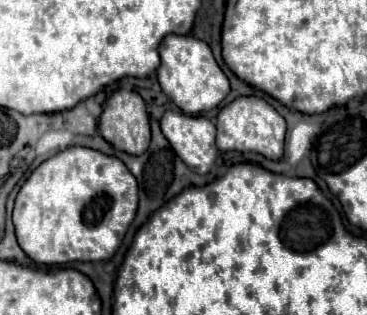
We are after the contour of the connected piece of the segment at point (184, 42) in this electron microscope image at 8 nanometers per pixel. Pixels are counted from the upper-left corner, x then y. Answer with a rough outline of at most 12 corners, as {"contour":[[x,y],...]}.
{"contour":[[191,35],[159,45],[157,79],[185,113],[215,109],[229,79]]}

